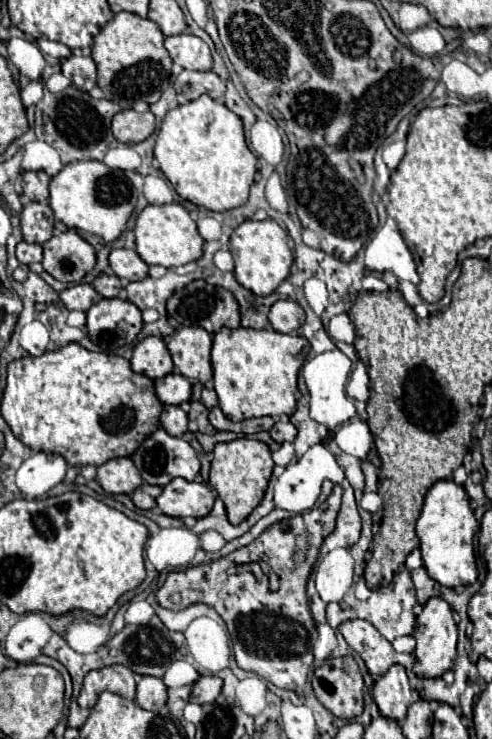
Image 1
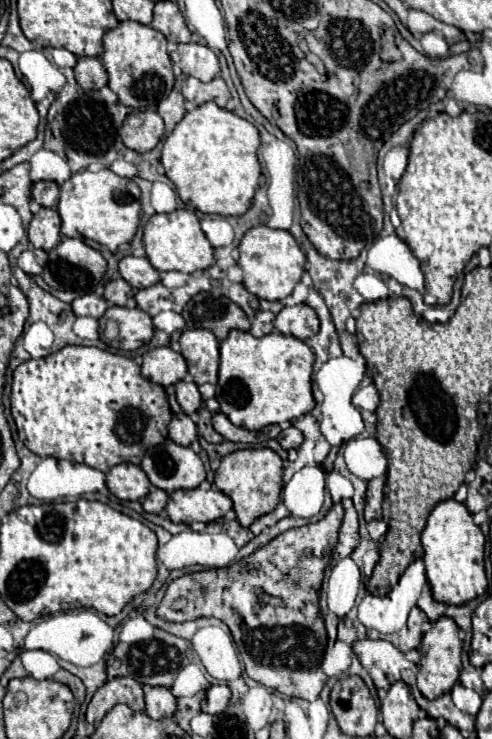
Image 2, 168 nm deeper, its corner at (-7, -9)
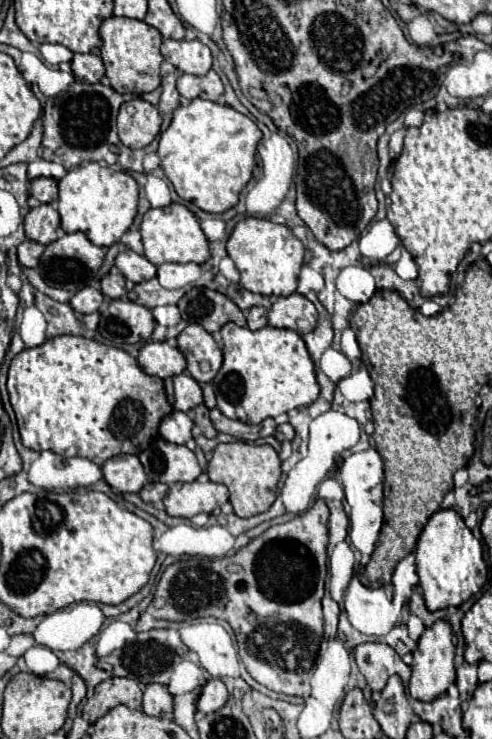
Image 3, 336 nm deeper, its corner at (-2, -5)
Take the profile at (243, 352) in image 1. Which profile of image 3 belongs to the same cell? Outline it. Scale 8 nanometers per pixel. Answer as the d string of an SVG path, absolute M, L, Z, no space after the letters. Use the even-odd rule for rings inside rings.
M227 322L221 328L221 350L223 350L223 366L213 378L217 408L231 420L239 420L245 424L261 424L265 418L275 418L281 412L289 412L301 406L309 406L319 396L319 384L315 378L315 366L303 344L303 338L295 330L281 330L273 326L265 326L261 330L241 328L233 322Z

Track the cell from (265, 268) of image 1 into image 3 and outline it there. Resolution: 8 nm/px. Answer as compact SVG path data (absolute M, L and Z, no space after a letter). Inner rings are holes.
M247 216L233 228L227 240L227 254L241 274L241 286L265 296L289 296L297 290L297 276L303 266L305 246L287 226L273 224L267 218Z

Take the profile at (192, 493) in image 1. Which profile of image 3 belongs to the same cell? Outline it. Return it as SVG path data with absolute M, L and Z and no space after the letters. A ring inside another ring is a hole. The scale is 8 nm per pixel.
M195 480L191 484L175 482L169 486L167 496L163 498L165 510L169 516L193 518L199 512L219 514L221 504L229 500L229 490L223 484Z

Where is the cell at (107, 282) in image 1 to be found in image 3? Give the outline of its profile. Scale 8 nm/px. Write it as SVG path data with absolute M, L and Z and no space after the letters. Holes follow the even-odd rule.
M109 272L105 278L101 278L101 292L109 298L123 298L127 294L125 278L119 272Z

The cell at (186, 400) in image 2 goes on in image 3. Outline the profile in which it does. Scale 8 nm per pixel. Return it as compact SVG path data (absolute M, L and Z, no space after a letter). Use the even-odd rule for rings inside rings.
M177 374L173 378L173 394L175 394L175 402L173 408L181 410L181 412L189 412L193 408L197 408L199 404L203 404L203 392L201 386L197 384L195 378L191 378L189 374Z

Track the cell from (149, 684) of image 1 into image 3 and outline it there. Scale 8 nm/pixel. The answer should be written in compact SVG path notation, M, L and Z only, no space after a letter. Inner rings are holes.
M149 684L143 694L143 712L149 716L171 716L173 696L163 684Z

